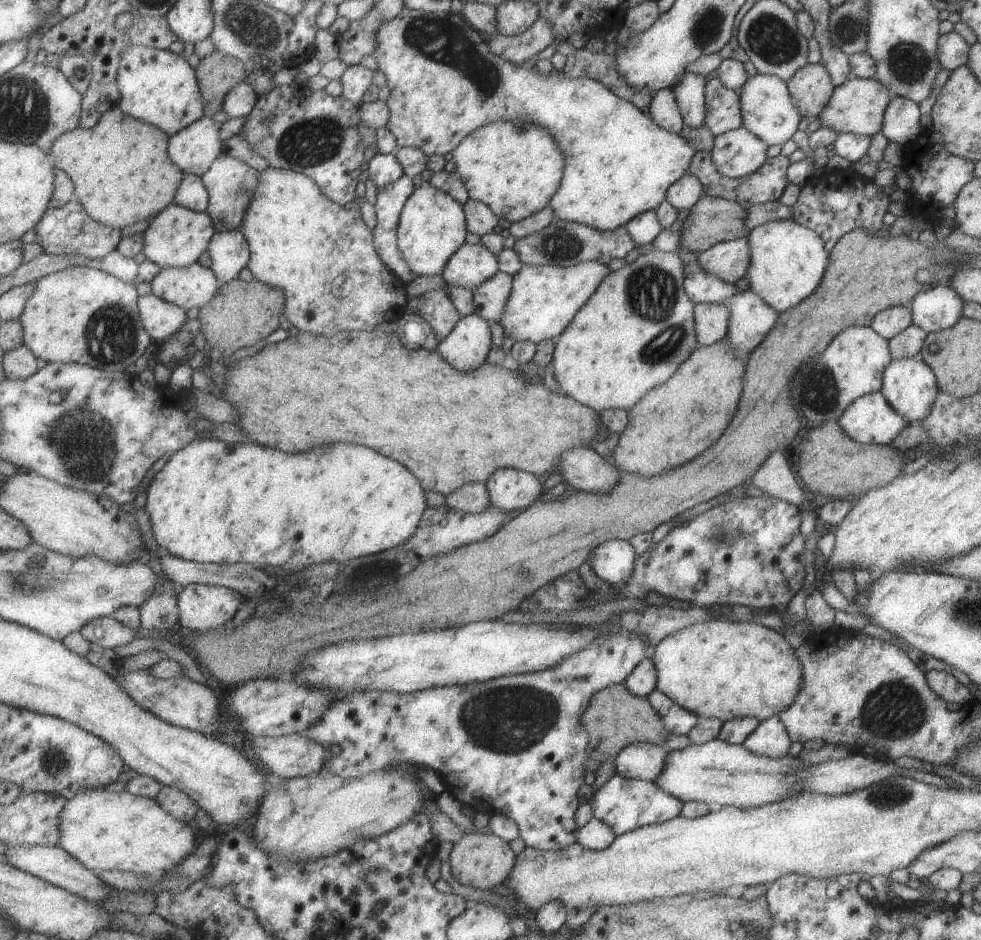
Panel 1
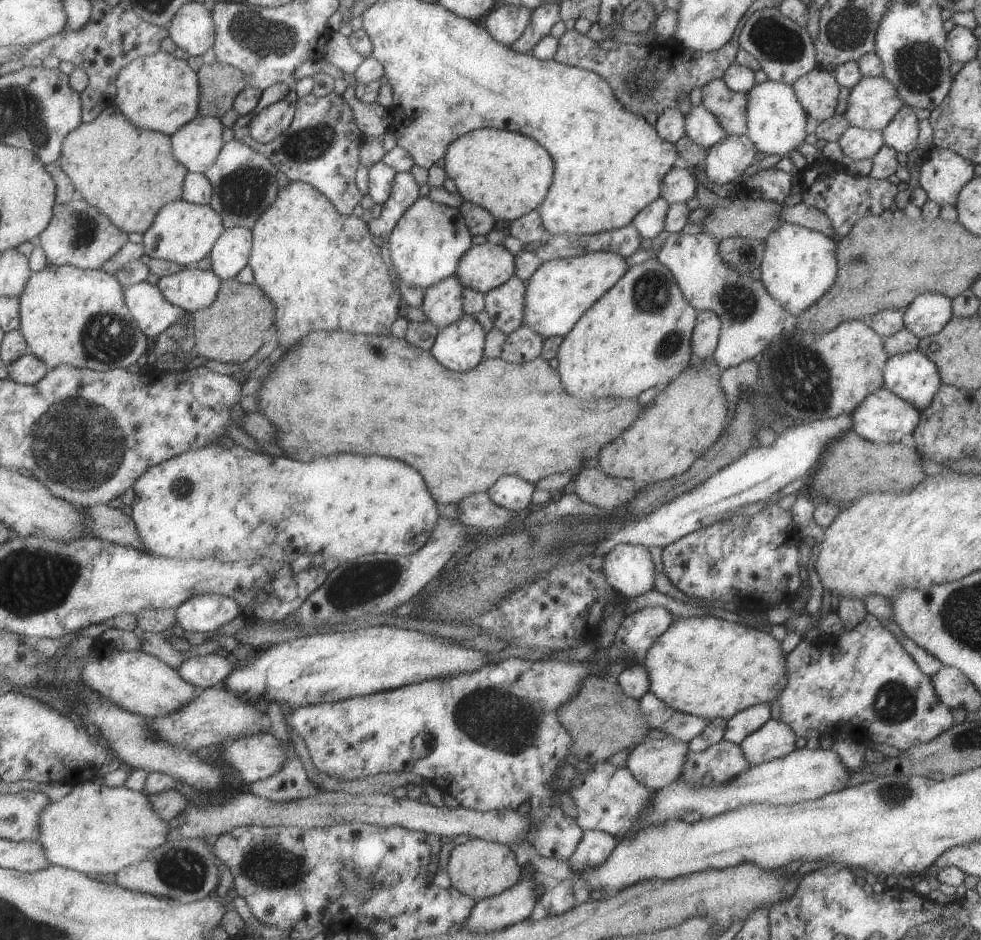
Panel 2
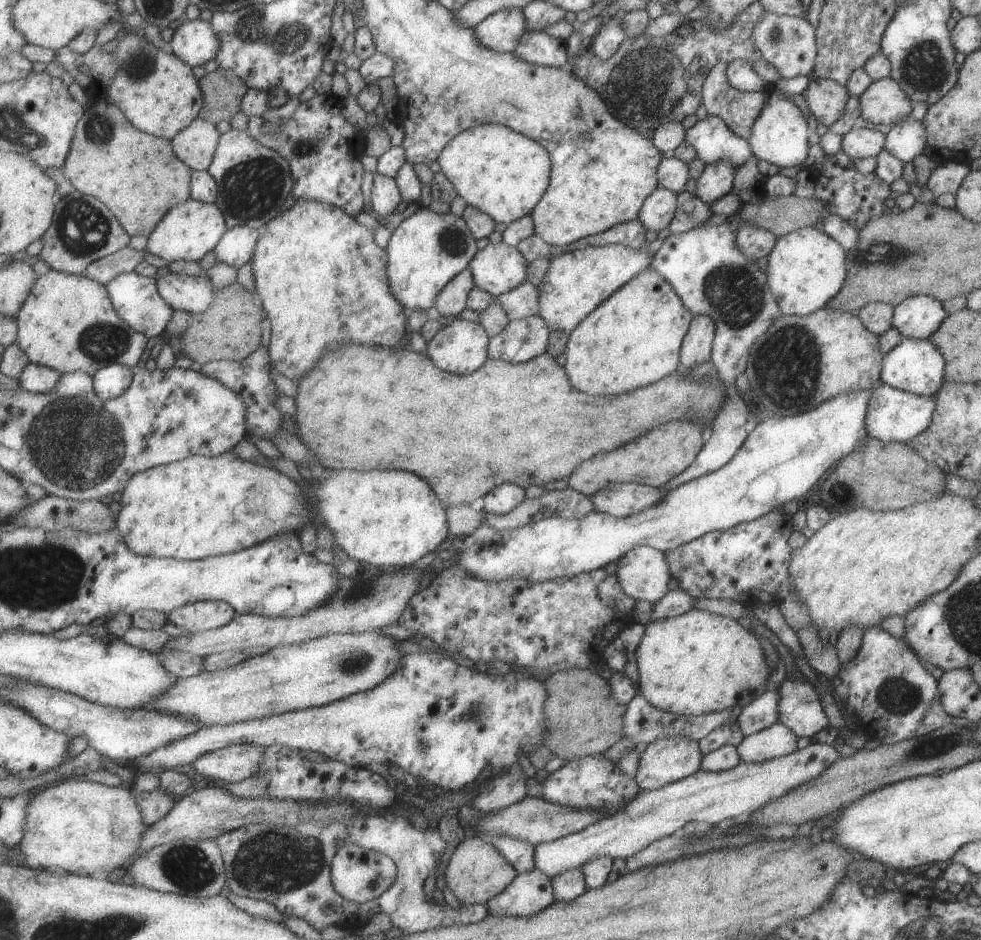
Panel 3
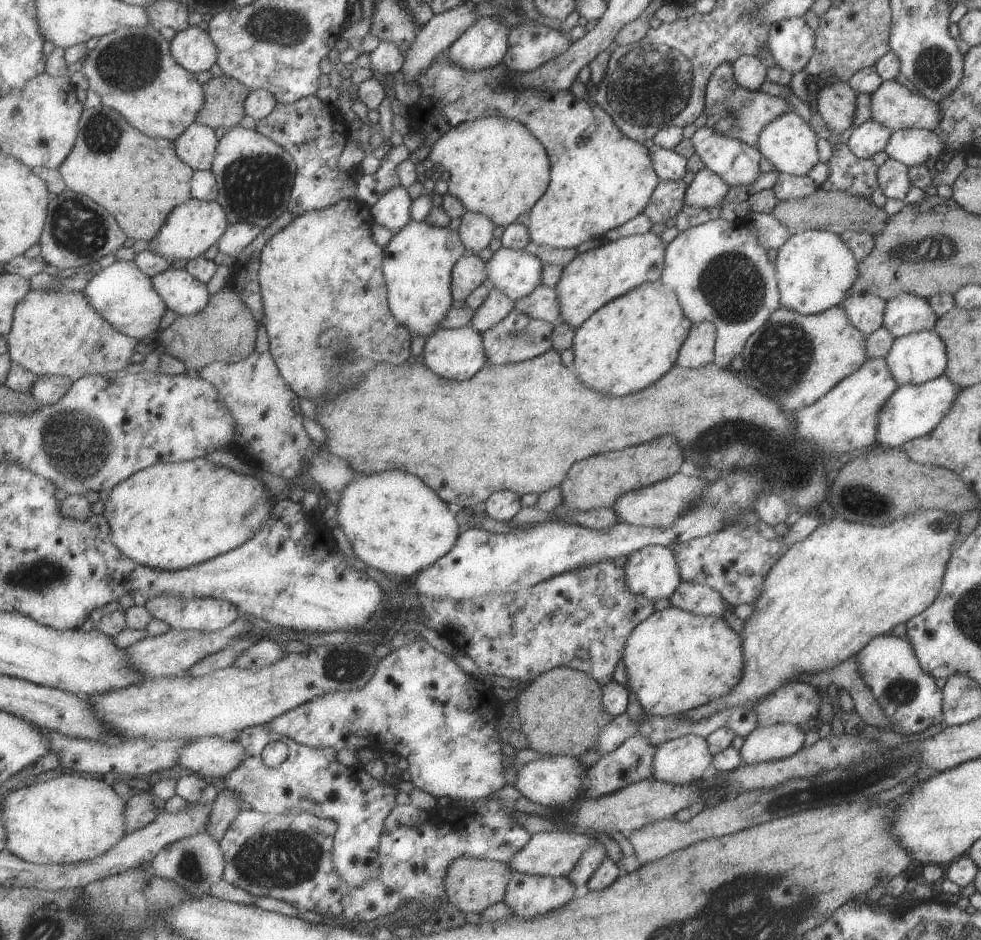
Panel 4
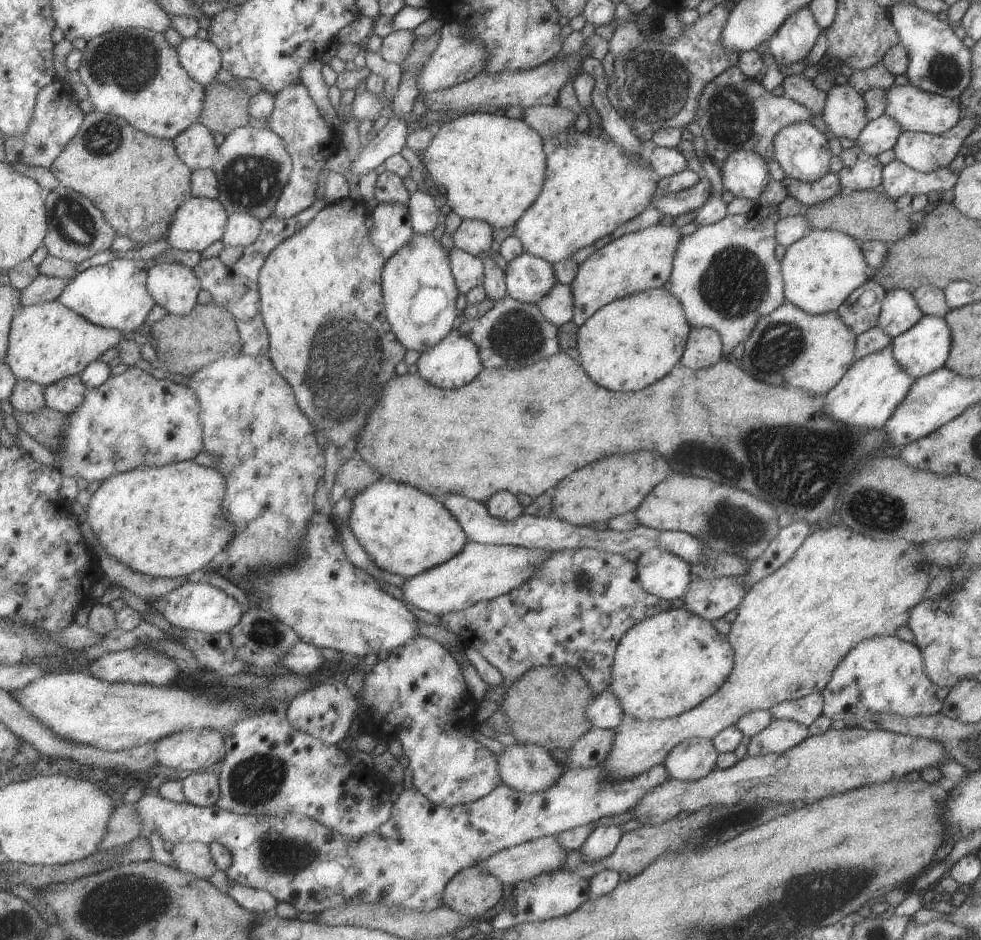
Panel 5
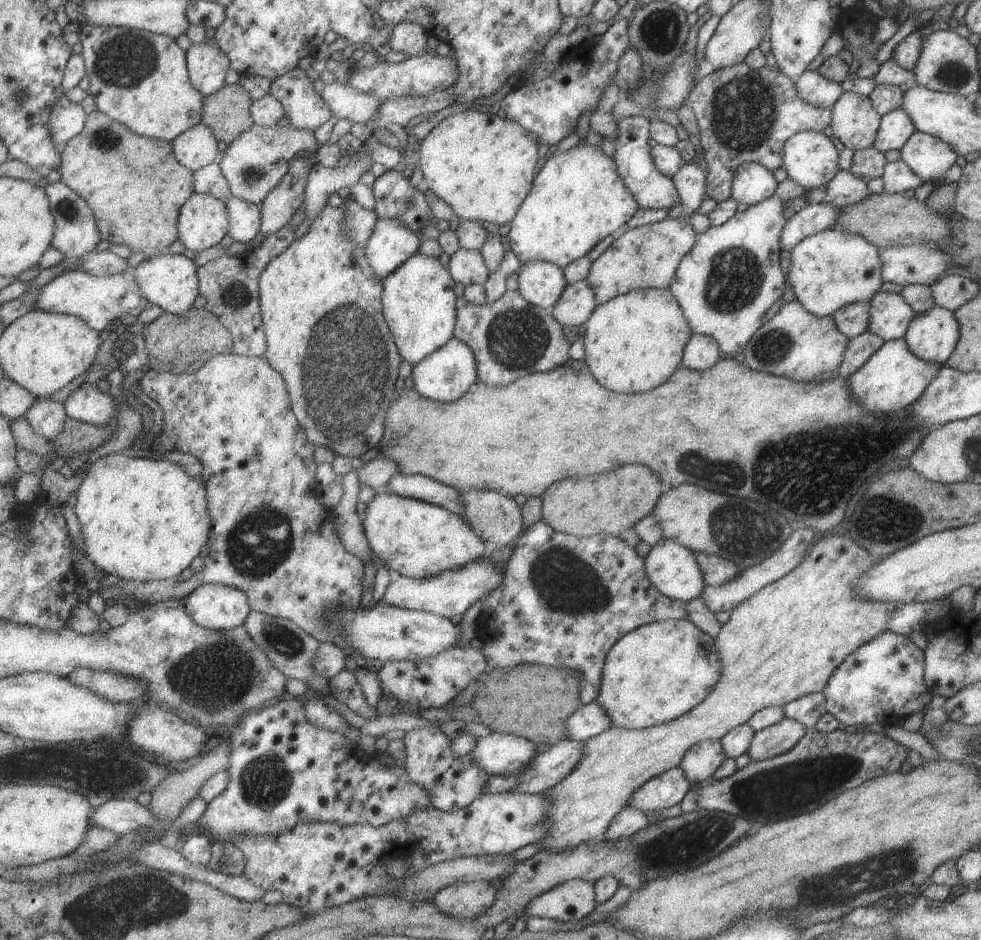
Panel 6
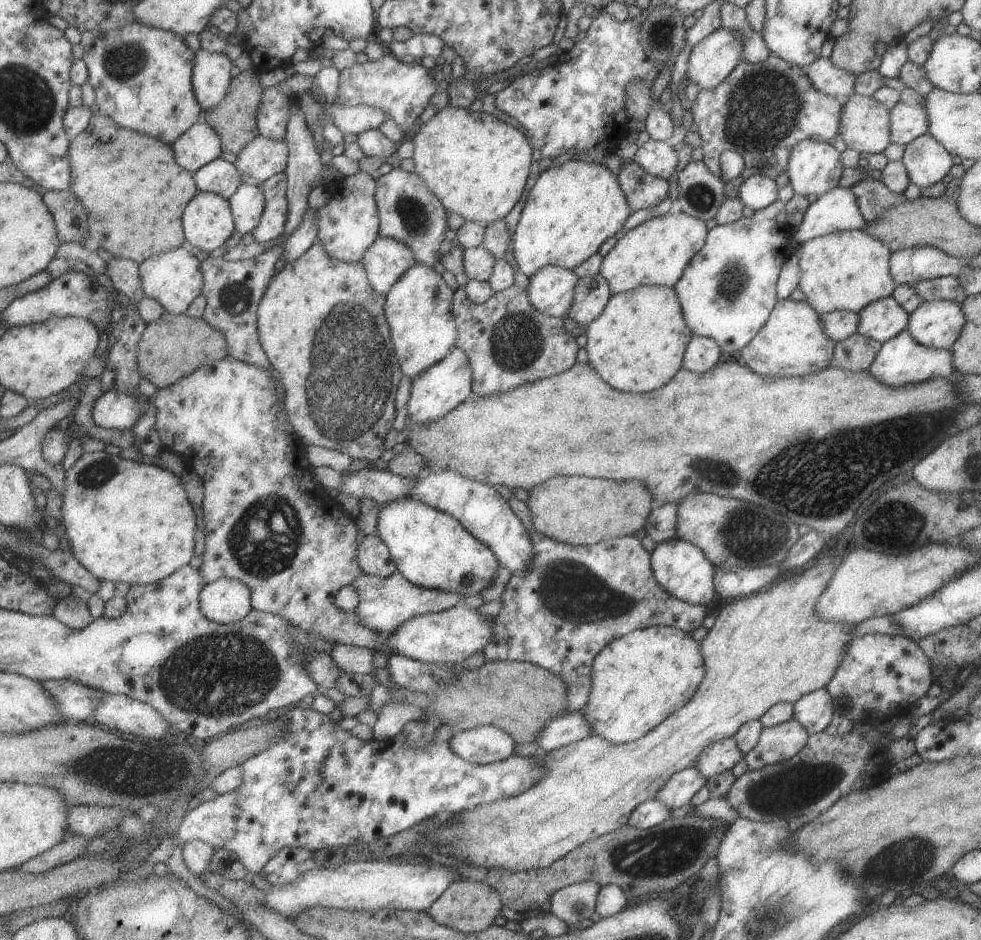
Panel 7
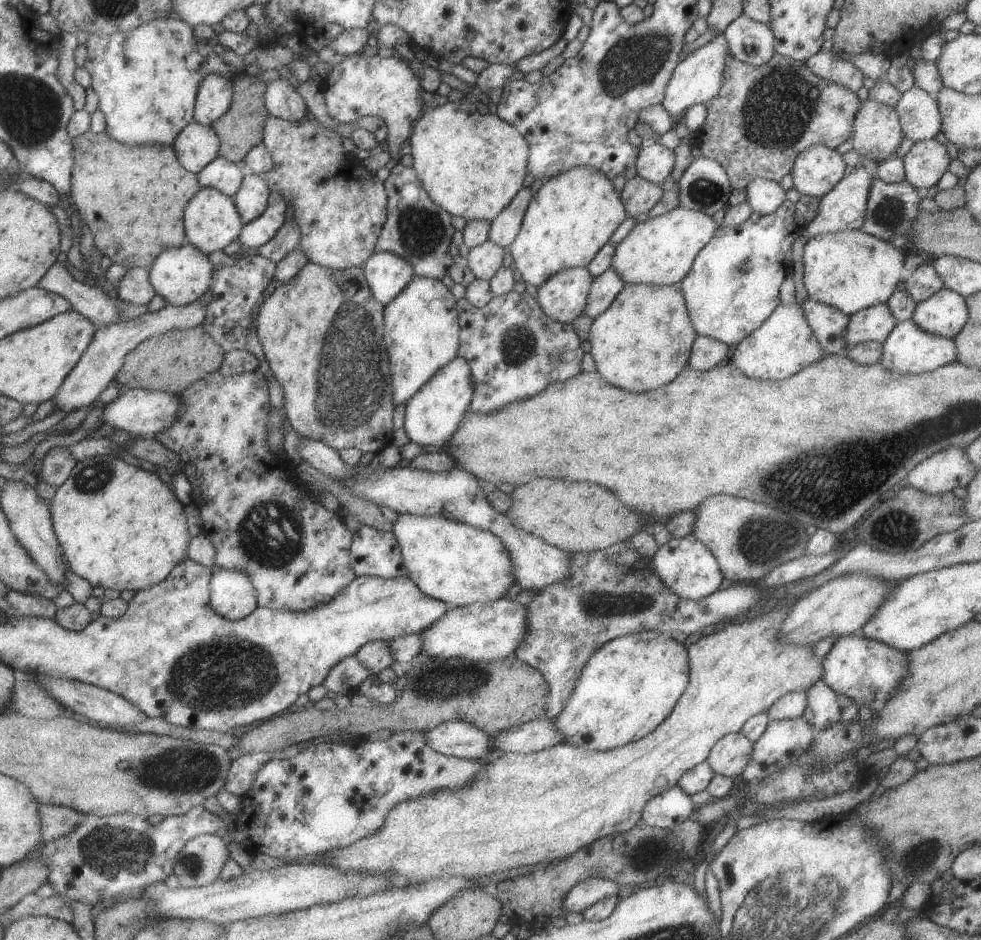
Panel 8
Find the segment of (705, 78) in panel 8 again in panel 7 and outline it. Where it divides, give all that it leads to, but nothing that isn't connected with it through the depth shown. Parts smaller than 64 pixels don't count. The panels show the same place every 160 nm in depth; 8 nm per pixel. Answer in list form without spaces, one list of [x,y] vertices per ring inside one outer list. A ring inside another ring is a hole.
[[[723,26],[704,36],[690,50],[684,84],[693,82],[698,90],[717,86],[742,60],[742,40]]]

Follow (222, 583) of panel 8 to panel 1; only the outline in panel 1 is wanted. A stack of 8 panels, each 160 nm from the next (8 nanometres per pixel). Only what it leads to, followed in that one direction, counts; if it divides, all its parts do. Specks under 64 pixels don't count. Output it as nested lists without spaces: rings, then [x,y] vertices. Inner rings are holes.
[[[193,583],[178,594],[180,624],[197,633],[229,623],[248,598],[228,587]]]

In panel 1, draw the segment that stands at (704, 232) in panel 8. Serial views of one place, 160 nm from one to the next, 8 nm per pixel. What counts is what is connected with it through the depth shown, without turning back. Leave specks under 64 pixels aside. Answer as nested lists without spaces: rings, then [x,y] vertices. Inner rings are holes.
[[[595,260],[569,267],[523,265],[519,272],[513,274],[511,292],[499,318],[503,337],[507,336],[512,343],[523,340],[535,344],[557,338],[607,274],[608,266]]]

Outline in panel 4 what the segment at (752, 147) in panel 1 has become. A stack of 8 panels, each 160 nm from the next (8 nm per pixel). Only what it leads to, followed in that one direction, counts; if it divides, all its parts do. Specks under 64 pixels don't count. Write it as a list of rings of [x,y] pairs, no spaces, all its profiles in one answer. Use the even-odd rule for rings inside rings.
[[[703,167],[686,186],[684,205],[697,208],[717,207],[722,204],[727,190],[729,187],[717,174]]]

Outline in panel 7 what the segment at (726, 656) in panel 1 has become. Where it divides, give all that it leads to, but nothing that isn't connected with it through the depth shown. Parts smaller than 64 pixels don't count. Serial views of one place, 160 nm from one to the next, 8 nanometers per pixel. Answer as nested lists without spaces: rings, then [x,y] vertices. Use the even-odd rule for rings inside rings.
[[[663,625],[632,630],[613,639],[597,653],[591,666],[592,685],[581,712],[591,723],[593,735],[602,736],[615,744],[639,738],[687,704],[705,674],[700,641],[693,640],[685,631]]]

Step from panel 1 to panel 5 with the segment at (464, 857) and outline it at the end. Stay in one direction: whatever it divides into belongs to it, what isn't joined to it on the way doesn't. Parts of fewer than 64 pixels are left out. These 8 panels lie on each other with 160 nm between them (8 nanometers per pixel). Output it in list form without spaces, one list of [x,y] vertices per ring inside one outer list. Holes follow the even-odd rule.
[[[479,865],[461,869],[444,888],[445,906],[475,919],[490,910],[503,897],[503,883]]]

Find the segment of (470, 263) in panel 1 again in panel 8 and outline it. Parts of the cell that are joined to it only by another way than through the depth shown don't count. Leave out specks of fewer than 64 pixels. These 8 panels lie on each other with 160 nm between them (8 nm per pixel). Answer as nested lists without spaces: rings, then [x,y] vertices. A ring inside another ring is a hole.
[[[571,267],[557,271],[536,288],[536,301],[551,320],[561,324],[583,313],[592,276],[586,268]]]

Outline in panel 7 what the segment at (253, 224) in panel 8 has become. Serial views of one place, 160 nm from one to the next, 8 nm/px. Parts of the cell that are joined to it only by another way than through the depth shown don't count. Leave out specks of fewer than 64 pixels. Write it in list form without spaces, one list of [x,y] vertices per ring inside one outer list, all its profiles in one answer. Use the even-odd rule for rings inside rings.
[[[276,174],[261,187],[266,196],[266,209],[260,225],[252,234],[259,243],[278,241],[284,236],[289,220],[288,174]]]

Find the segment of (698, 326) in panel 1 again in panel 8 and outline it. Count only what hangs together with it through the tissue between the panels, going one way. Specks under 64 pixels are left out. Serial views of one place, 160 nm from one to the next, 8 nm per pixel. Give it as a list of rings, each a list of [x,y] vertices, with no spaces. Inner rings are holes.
[[[698,335],[692,342],[687,365],[696,371],[709,370],[715,364],[726,362],[727,347],[725,343],[711,337]]]

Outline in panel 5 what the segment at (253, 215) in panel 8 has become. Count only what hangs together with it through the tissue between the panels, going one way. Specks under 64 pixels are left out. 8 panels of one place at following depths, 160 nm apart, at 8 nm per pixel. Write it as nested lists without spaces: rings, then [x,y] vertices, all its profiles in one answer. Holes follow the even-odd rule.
[[[249,212],[233,213],[228,228],[222,238],[223,246],[242,246],[247,248],[260,237],[262,222]]]

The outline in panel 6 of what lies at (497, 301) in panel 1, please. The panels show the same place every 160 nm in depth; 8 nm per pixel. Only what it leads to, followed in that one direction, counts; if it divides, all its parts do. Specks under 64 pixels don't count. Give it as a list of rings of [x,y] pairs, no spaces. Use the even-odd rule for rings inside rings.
[[[583,279],[567,283],[549,311],[563,327],[578,327],[584,324],[595,307],[596,300],[593,291]]]

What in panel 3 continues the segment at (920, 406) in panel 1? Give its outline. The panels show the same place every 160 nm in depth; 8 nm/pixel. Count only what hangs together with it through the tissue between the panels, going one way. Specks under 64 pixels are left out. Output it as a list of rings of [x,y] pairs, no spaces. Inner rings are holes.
[[[904,337],[897,346],[882,355],[880,382],[914,395],[933,397],[944,382],[943,357],[929,340]]]

